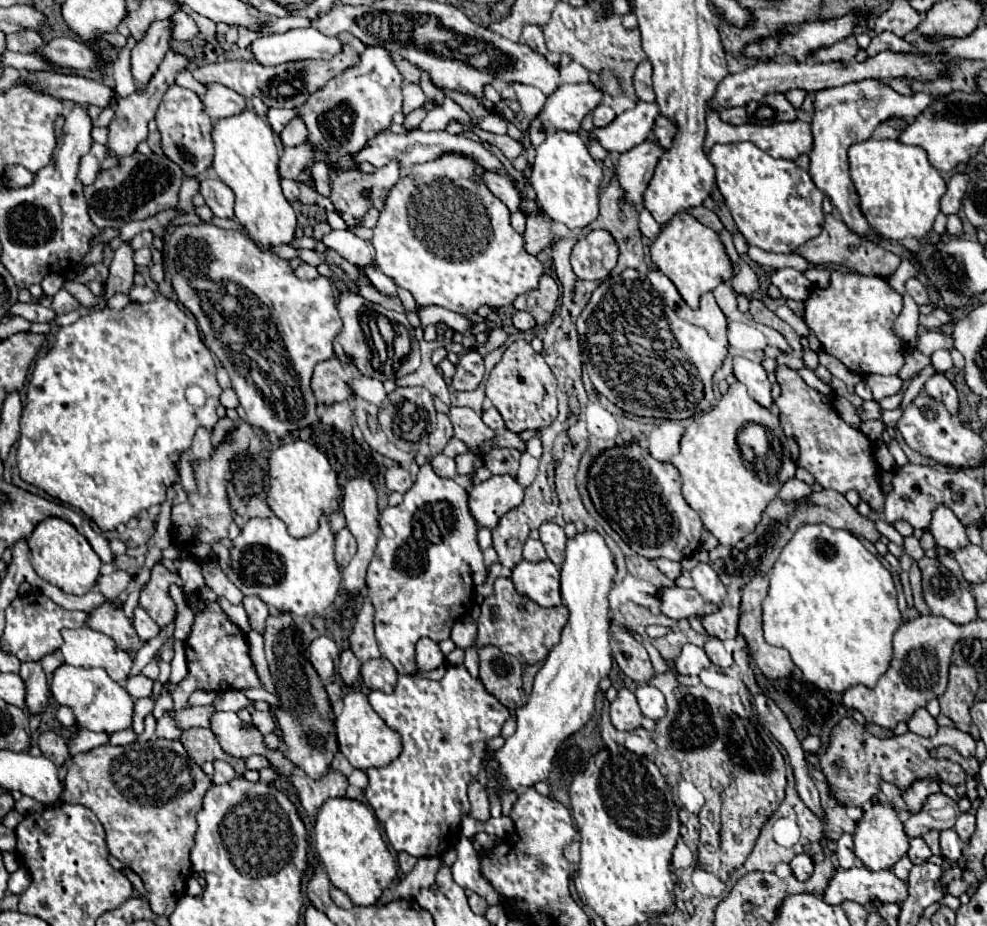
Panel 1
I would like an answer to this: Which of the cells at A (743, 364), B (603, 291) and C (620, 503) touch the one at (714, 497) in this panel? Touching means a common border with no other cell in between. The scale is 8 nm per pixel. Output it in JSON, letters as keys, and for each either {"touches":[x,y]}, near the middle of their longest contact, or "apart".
{"A":{"touches":[753,398]},"B":{"touches":[700,413]},"C":{"touches":[684,498]}}

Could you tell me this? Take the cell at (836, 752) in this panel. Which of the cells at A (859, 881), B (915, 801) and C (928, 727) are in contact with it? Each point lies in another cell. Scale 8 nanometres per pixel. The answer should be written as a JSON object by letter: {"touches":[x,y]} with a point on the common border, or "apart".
{"A":"apart","B":{"touches":[917,781]},"C":{"touches":[922,735]}}

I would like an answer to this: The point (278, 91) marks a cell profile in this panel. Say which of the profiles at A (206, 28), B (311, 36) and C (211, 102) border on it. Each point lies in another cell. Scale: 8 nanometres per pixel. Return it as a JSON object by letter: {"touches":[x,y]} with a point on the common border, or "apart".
{"A":"apart","B":{"touches":[294,61]},"C":{"touches":[228,88]}}

